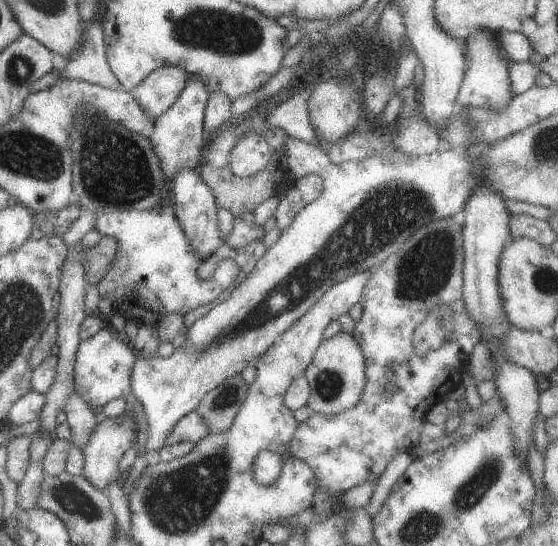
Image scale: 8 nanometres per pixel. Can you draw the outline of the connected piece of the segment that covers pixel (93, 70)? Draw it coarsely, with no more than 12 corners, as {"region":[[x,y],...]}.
{"region":[[93,18],[84,27],[77,57],[58,75],[119,90]]}

